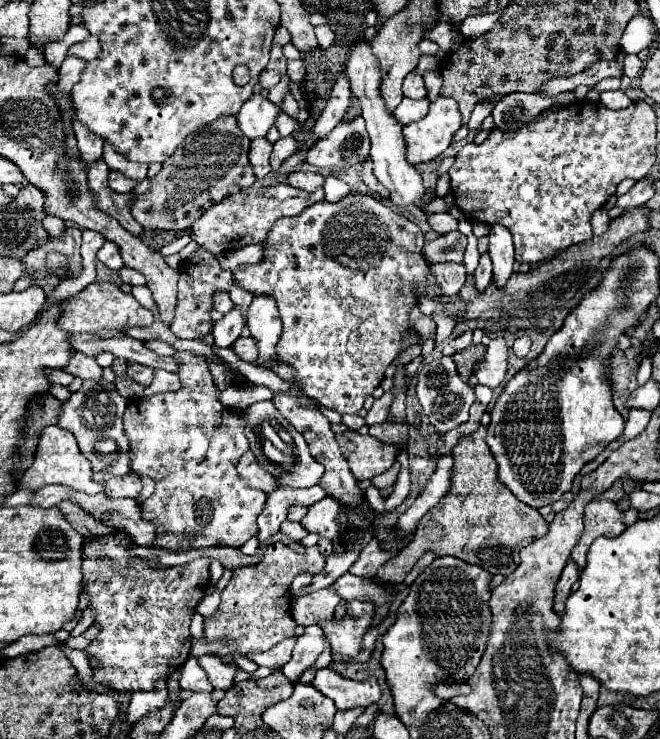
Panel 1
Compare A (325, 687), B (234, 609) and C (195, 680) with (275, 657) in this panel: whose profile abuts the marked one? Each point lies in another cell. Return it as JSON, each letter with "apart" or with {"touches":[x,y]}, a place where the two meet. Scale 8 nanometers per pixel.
{"A":"apart","B":{"touches":[274,644]},"C":"apart"}

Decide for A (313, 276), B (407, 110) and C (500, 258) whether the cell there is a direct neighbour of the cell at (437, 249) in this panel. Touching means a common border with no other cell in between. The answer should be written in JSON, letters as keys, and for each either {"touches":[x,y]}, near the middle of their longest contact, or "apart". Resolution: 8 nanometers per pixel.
{"A":{"touches":[422,256]},"B":"apart","C":"apart"}

